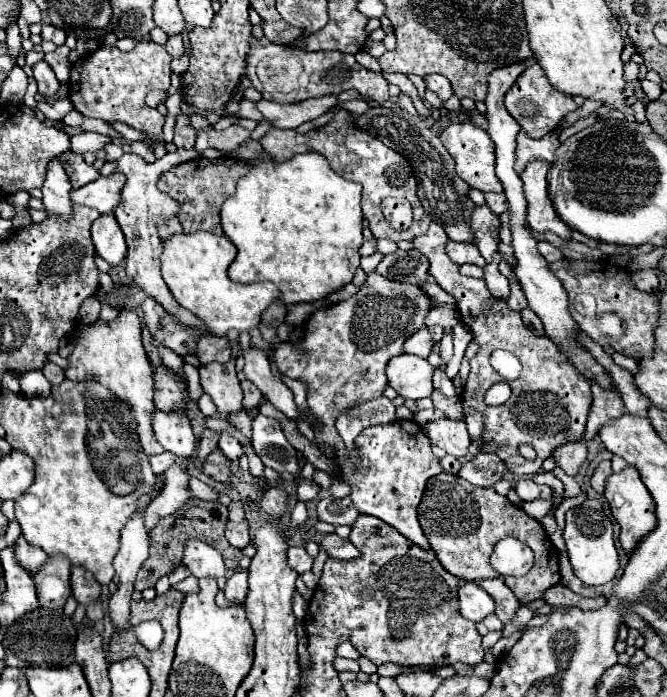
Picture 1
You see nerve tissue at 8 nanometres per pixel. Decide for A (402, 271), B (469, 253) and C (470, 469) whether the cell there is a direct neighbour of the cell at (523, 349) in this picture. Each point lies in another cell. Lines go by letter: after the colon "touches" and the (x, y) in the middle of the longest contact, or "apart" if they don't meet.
A: touches (424, 256)
B: touches (445, 248)
C: touches (497, 455)

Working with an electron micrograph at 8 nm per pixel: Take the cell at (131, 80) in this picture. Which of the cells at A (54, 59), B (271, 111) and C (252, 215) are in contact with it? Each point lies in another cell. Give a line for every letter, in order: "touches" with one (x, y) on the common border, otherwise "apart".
A: touches (70, 74)
B: apart
C: apart

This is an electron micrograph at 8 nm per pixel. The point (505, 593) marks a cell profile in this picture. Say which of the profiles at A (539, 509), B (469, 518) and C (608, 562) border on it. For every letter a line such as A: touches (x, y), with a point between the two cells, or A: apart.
A: apart
B: touches (512, 591)
C: apart

